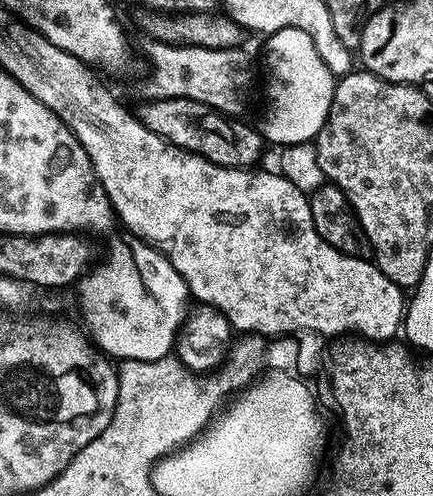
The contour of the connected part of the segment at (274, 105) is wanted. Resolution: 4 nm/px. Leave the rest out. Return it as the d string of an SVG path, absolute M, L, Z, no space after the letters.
M283 28L279 32L268 35L265 42L265 111L261 114L259 129L266 143L274 142L277 148L284 148L300 142L313 142L323 124L329 120L329 109L333 103L333 87L335 75L323 64L319 52L315 52L315 44L307 32L299 32L299 28Z

